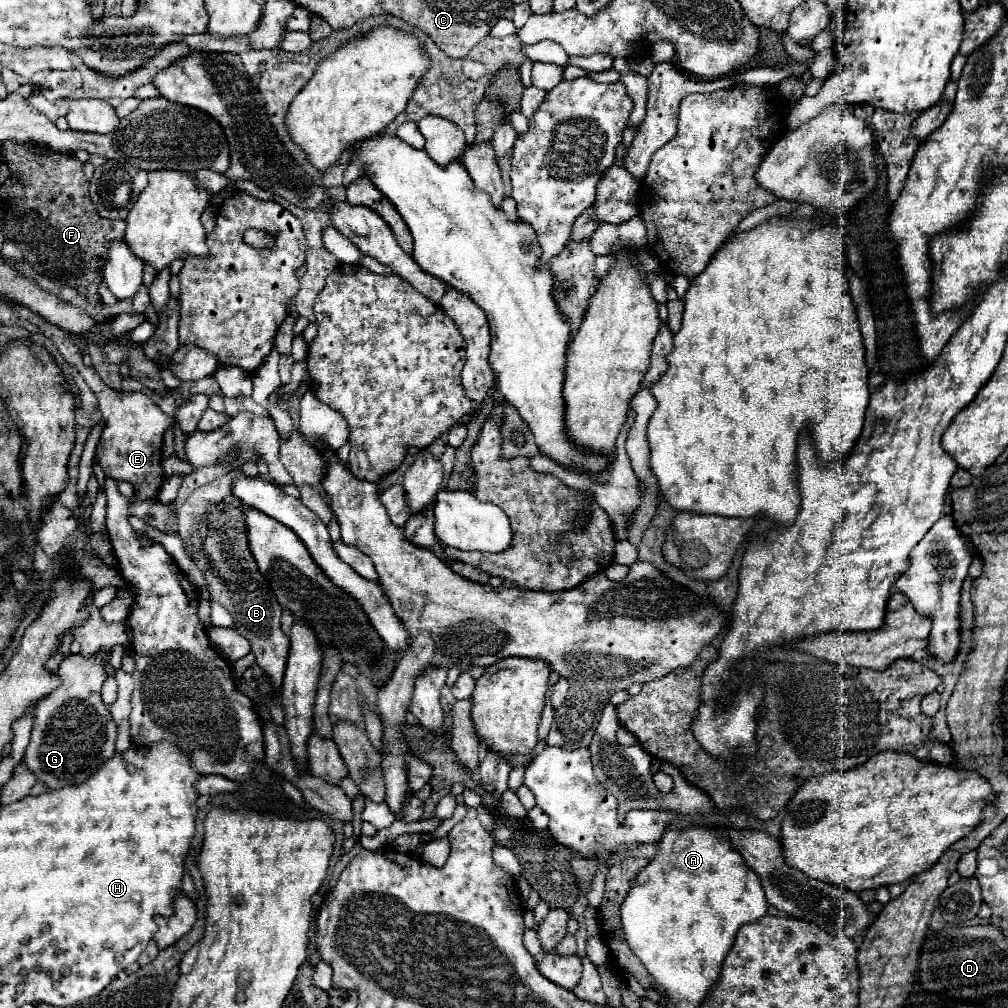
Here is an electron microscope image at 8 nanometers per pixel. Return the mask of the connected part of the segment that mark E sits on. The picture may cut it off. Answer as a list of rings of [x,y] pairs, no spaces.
[[[86,367],[86,373],[80,373],[80,375],[88,383],[88,387],[94,391],[102,419],[106,423],[100,443],[96,447],[96,461],[100,463],[106,475],[112,475],[114,479],[130,481],[142,499],[154,499],[164,481],[162,467],[160,467],[162,435],[174,423],[174,419],[162,413],[160,407],[144,393],[138,393],[138,391],[126,393],[104,385],[104,381],[96,375],[94,369]]]

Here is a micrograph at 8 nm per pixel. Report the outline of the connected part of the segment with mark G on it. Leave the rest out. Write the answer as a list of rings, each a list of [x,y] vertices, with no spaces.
[[[108,651],[90,659],[82,655],[66,657],[58,669],[58,677],[62,679],[60,687],[40,699],[34,709],[32,737],[22,761],[48,789],[80,785],[116,753],[116,725],[100,699],[100,689],[106,679],[102,661],[108,661]]]

